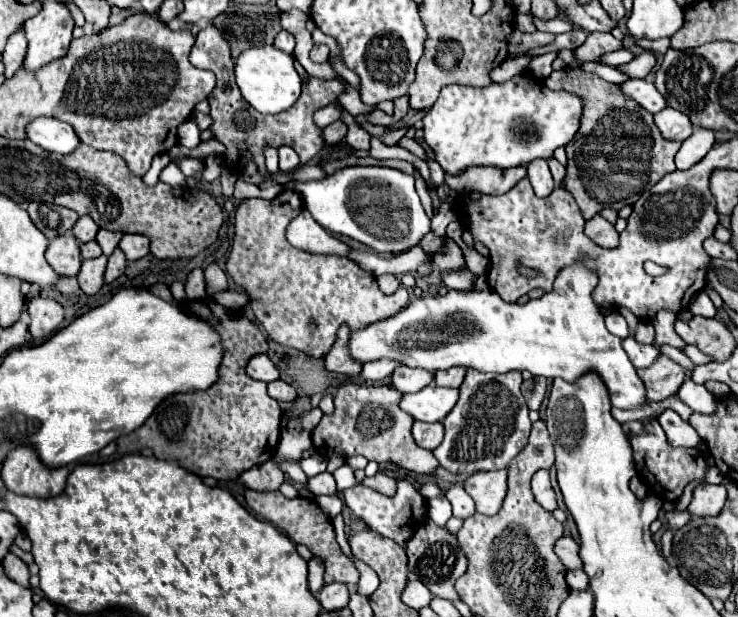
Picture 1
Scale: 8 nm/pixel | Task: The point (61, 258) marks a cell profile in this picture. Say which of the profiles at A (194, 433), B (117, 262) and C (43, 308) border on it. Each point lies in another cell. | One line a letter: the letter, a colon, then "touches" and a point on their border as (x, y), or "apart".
A: apart
B: apart
C: apart

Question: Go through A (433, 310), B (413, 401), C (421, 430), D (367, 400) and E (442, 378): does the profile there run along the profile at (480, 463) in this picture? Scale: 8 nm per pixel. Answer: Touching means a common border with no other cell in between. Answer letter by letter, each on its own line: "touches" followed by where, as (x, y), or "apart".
A: touches (492, 372)
B: touches (452, 406)
C: touches (442, 438)
D: touches (435, 458)
E: touches (463, 379)

